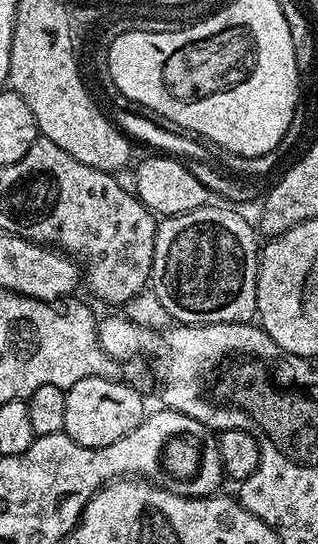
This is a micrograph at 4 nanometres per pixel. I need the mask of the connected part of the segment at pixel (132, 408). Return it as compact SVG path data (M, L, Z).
M98 375L75 381L75 385L71 385L65 393L65 434L71 436L79 445L102 447L111 445L111 441L119 441L119 437L127 437L131 429L138 427L145 420L147 408L140 393L121 382L117 379L104 379Z

